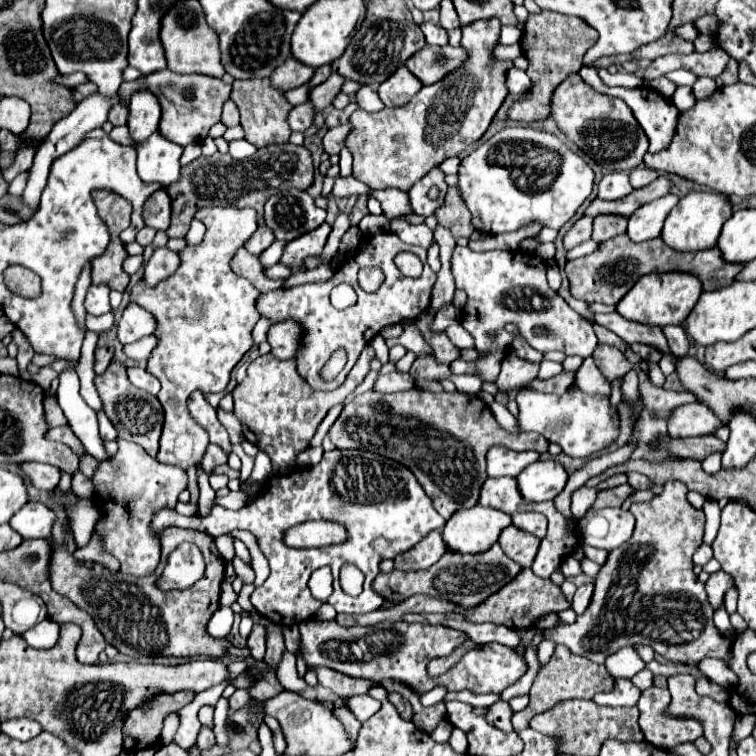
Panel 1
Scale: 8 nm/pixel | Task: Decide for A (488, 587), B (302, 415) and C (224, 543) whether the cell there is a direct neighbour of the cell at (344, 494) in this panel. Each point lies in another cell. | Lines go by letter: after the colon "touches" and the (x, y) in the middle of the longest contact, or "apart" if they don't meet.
A: touches (374, 590)
B: touches (285, 474)
C: touches (222, 534)

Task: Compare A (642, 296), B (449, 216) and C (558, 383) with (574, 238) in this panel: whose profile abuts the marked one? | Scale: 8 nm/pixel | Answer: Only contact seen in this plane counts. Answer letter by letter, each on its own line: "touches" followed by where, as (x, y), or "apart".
A: apart
B: apart
C: apart

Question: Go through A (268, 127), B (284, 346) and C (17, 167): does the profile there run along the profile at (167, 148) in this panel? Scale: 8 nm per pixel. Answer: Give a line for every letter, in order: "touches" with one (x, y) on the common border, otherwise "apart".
A: apart
B: apart
C: apart

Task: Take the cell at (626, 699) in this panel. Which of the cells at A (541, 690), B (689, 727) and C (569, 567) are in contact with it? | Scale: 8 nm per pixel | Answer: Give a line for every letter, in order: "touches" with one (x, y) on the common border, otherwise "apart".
A: touches (605, 691)
B: touches (638, 698)
C: apart

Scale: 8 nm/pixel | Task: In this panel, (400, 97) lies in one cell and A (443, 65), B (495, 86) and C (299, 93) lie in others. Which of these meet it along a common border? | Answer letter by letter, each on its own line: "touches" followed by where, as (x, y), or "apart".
A: touches (414, 74)
B: touches (407, 101)
C: apart

